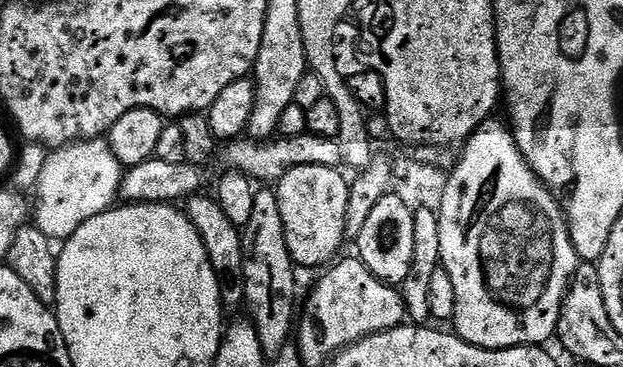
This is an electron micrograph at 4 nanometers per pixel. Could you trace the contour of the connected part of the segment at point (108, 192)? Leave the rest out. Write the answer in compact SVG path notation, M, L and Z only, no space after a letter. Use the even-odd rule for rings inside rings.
M84 139L85 148L73 152L68 146L58 147L46 155L43 171L33 189L33 224L51 242L63 242L87 220L110 209L121 187L122 167L106 139Z

